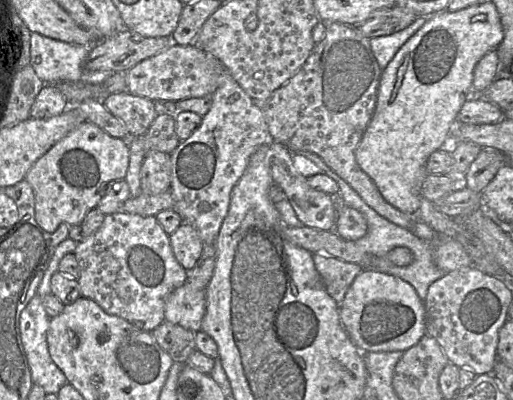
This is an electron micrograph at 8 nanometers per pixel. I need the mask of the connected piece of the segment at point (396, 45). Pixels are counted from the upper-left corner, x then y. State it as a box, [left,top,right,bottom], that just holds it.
[370,16,427,70]

